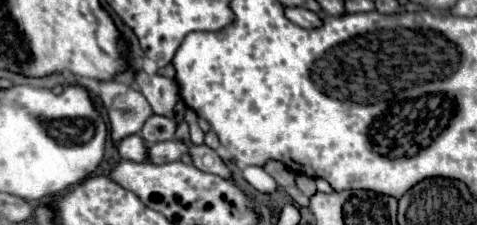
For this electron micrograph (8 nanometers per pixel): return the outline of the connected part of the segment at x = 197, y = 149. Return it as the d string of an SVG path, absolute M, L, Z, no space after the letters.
M184 140L184 144L188 146L188 154L192 156L192 164L202 170L202 172L210 172L210 174L218 174L230 182L234 182L232 178L232 170L222 162L222 158L212 150L208 148L206 144L192 144L190 140Z

